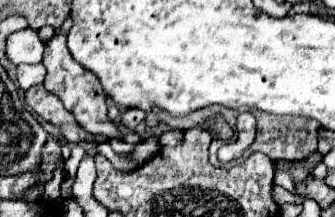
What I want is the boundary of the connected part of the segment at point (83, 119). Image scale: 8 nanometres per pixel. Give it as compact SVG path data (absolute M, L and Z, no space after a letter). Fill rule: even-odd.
M58 33L50 43L46 43L46 53L44 53L44 61L42 63L48 69L48 75L44 79L44 87L60 97L64 107L78 119L78 123L88 133L104 136L105 133L114 133L116 137L119 136L120 127L116 123L112 123L110 119L106 119L108 117L108 103L106 103L104 89L100 85L100 79L92 71L84 69L80 63L74 61L74 57L70 55L70 51L66 47L66 37L62 33Z

